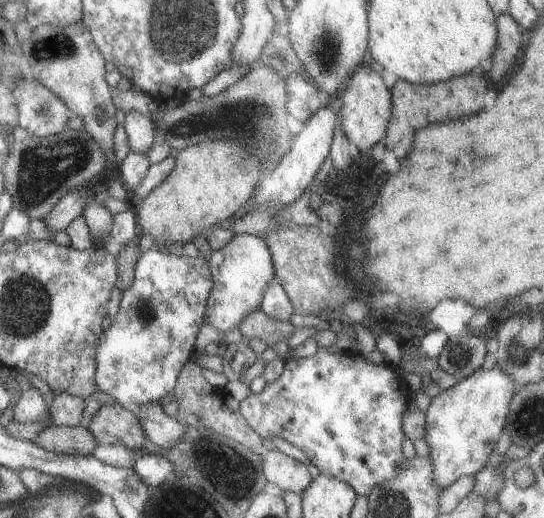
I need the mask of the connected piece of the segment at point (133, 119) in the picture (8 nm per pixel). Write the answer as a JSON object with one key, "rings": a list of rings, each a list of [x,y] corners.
{"rings":[[[127,111],[125,115],[123,126],[128,134],[130,150],[147,155],[155,141],[155,118],[147,117],[138,111]]]}

